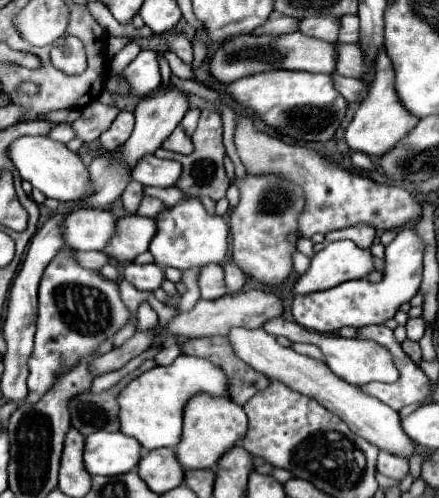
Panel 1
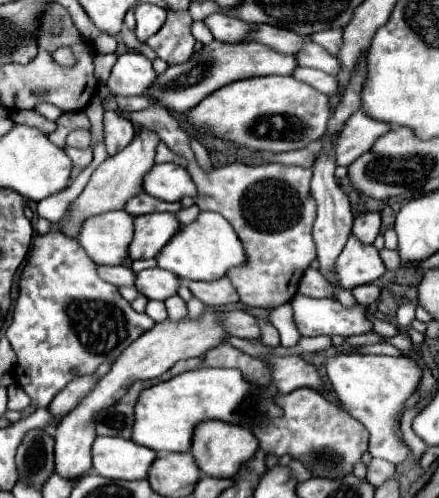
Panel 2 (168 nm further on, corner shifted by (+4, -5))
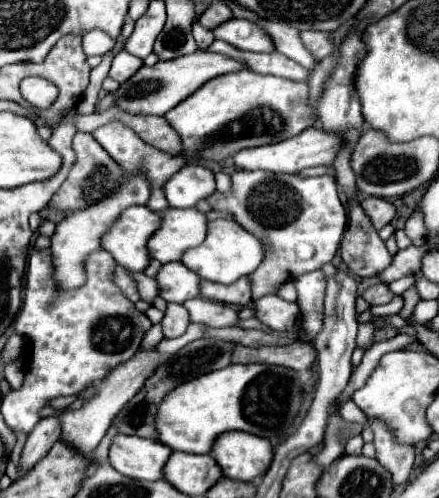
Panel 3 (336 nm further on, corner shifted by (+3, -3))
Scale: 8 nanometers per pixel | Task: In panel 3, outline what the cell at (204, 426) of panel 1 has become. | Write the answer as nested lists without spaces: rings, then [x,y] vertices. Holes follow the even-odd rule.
[[[242,430],[222,432],[212,448],[212,456],[218,460],[222,474],[242,482],[262,478],[270,466],[272,454],[272,444],[266,438]]]

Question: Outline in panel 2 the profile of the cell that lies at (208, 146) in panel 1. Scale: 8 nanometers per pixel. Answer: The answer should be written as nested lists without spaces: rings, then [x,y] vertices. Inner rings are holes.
[[[163,142],[157,144],[157,154],[155,154],[155,164],[161,164],[161,162],[173,162],[173,164],[179,164],[179,166],[187,166],[185,158],[173,154]]]

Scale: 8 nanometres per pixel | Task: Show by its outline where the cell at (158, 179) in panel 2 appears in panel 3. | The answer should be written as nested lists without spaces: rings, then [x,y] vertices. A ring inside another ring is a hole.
[[[188,164],[170,176],[162,190],[172,208],[194,208],[198,200],[208,198],[216,190],[214,174],[200,164]]]

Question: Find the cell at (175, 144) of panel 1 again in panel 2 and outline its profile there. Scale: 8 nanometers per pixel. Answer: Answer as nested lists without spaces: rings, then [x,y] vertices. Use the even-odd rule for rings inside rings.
[[[149,106],[139,112],[131,112],[131,120],[159,134],[169,150],[183,156],[189,166],[193,182],[197,184],[195,204],[201,210],[213,210],[225,216],[235,232],[239,234],[245,252],[249,252],[249,266],[229,270],[227,278],[233,282],[235,290],[241,296],[241,302],[247,306],[273,308],[285,304],[297,294],[303,272],[317,258],[315,242],[311,228],[315,222],[315,198],[311,196],[309,184],[311,174],[283,174],[281,164],[259,164],[249,166],[241,162],[219,166],[209,174],[201,172],[195,154],[189,146],[189,136],[181,128],[175,116],[171,116],[161,106]]]

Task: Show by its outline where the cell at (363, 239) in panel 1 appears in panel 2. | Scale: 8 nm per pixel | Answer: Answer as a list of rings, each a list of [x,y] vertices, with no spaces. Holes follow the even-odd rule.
[[[361,212],[353,222],[353,236],[357,236],[365,244],[373,244],[381,230],[381,214],[379,212]]]

